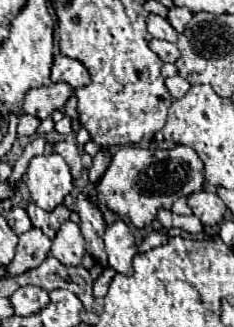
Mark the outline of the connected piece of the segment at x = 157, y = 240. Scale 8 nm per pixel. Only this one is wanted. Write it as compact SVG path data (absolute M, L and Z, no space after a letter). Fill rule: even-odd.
M151 232L151 234L139 244L139 252L147 252L147 250L151 250L151 248L155 248L155 246L161 246L163 242L167 242L167 236L165 236L165 234L161 234L161 232Z

